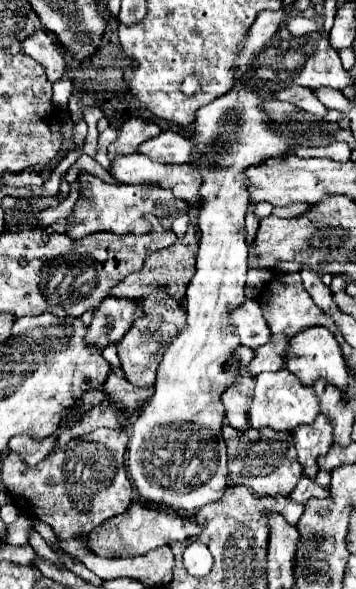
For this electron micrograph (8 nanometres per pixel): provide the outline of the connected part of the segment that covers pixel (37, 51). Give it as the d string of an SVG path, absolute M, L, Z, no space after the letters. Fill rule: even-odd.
M38 30L32 38L24 40L22 42L22 52L44 64L48 80L52 84L62 80L62 78L72 78L68 68L66 68L62 48L58 46L58 42L46 30Z

